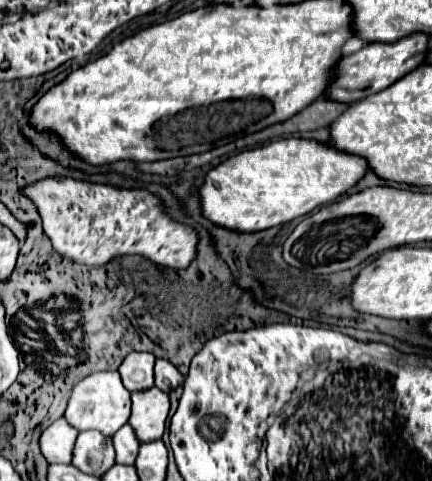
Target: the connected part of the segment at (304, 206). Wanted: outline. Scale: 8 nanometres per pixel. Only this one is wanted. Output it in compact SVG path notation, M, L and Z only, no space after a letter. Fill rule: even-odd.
M288 137L272 141L264 147L242 151L218 167L214 167L200 189L202 197L202 213L212 223L234 229L234 231L262 231L280 223L288 223L300 215L306 215L314 211L320 205L332 203L338 197L342 197L348 189L352 189L364 175L368 173L368 161L364 157L340 151L334 145L320 143L316 139L300 139L300 137Z

